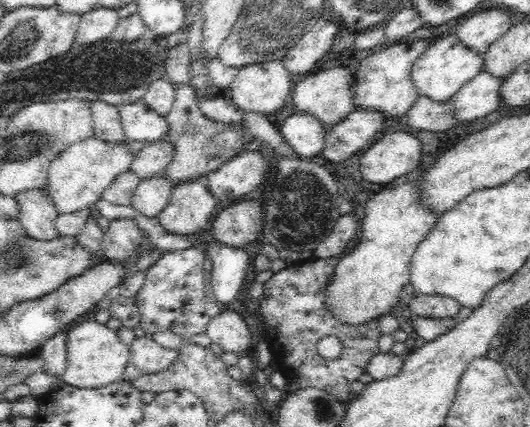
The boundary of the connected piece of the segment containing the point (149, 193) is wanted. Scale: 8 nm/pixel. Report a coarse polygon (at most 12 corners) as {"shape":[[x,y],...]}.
{"shape":[[163,176],[141,181],[131,206],[149,218],[169,202]]}

